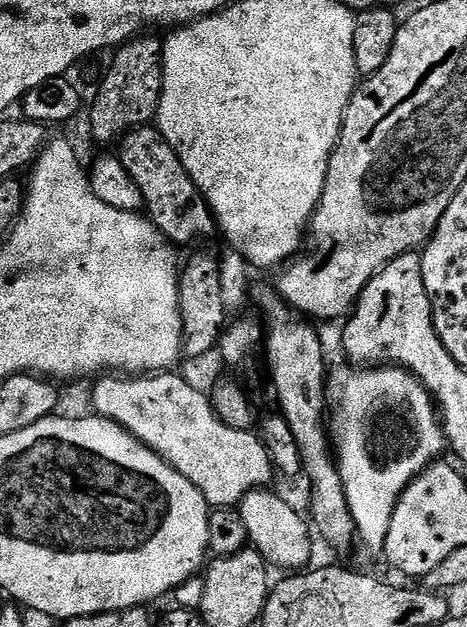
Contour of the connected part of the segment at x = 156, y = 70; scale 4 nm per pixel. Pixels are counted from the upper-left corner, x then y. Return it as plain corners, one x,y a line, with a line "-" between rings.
135,36
135,37
131,38
129,42
123,42
121,46
117,47
117,49
115,49
113,51
114,59
111,60
110,67
107,68
106,75
103,76
102,83
100,83
99,86
98,86
98,95
95,96
94,103
92,103
91,106
90,106
90,103
89,103
88,112
89,112
89,108
90,108
90,134
98,142
114,142
114,143
117,143
119,141
119,139
121,139
122,135
126,133
126,131
136,130
136,129
138,129
139,126
145,126
147,124
153,123
155,121
155,118
156,118
156,115
157,115
157,112
158,112
158,101
160,100
160,92
162,91
162,47
163,47
163,43
161,41
157,42
157,40
154,39
154,38
146,38
146,37
147,36

